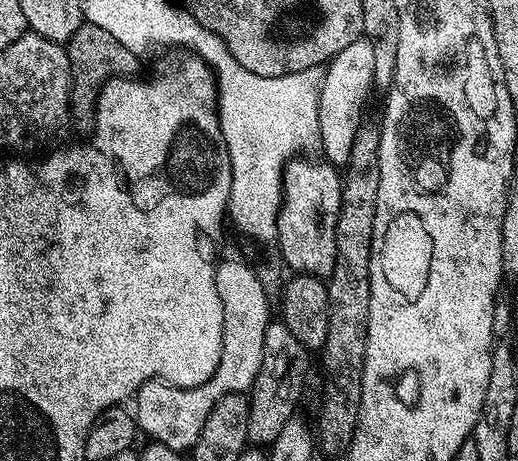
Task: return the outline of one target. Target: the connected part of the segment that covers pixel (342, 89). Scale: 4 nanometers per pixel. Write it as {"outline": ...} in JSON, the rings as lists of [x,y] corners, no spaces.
{"outline":[[[360,39],[349,43],[345,51],[341,51],[336,57],[331,58],[326,66],[327,74],[323,77],[323,85],[318,86],[319,91],[319,131],[318,144],[323,144],[322,156],[336,167],[347,167],[350,156],[353,155],[354,141],[357,139],[363,124],[363,108],[367,105],[367,96],[371,93],[371,85],[376,84],[375,60],[373,59],[373,47],[366,39]]]}

